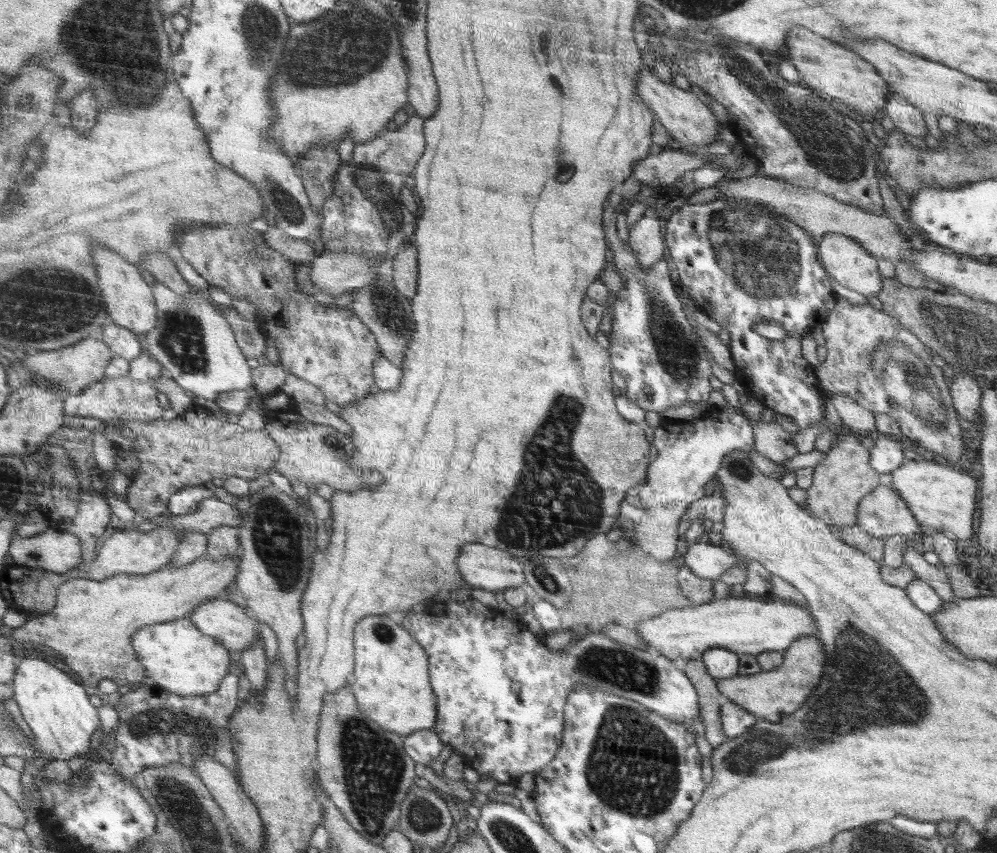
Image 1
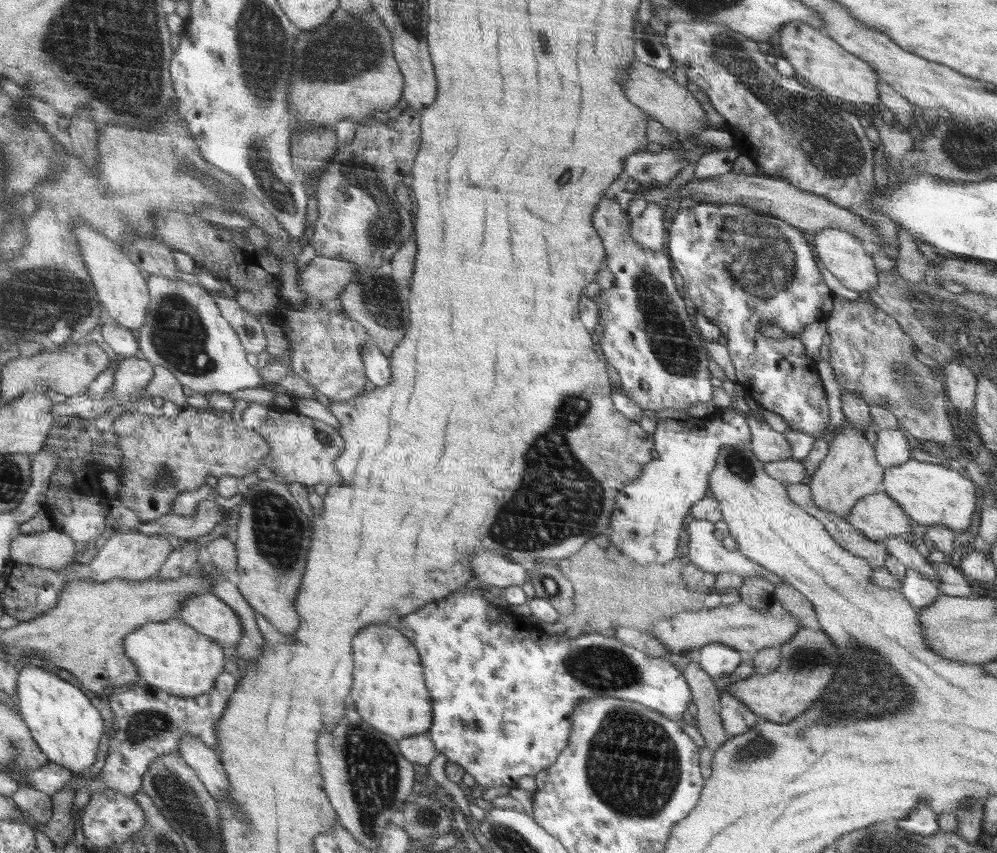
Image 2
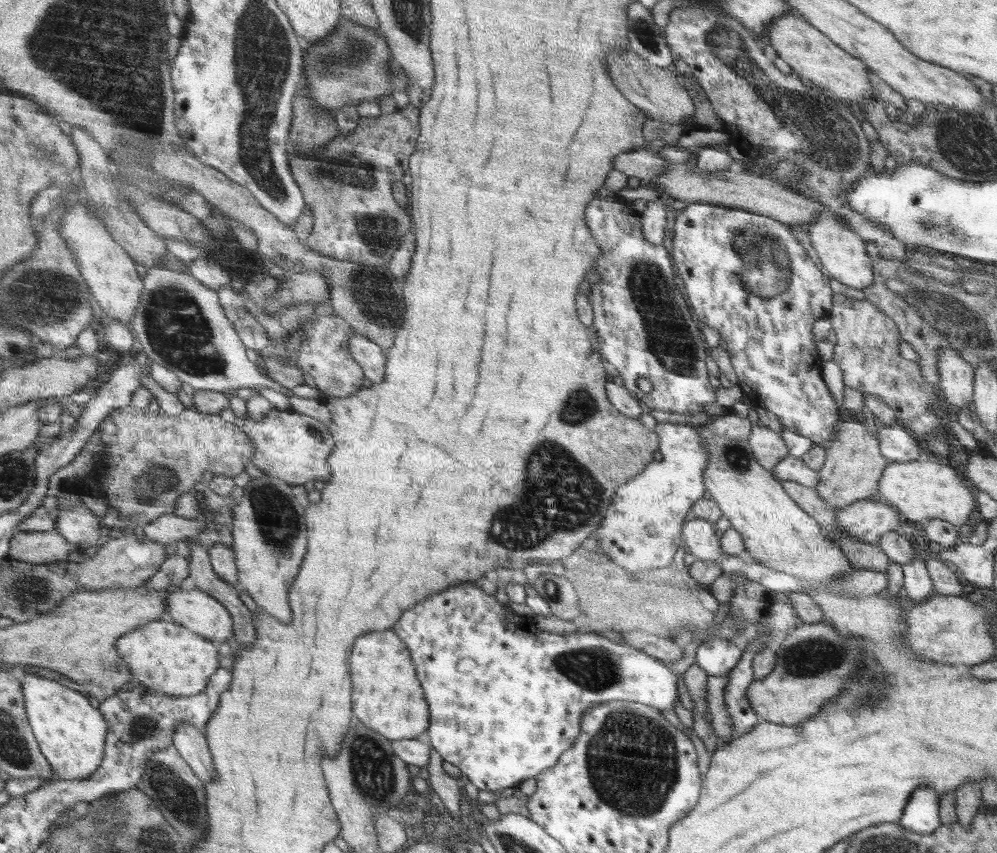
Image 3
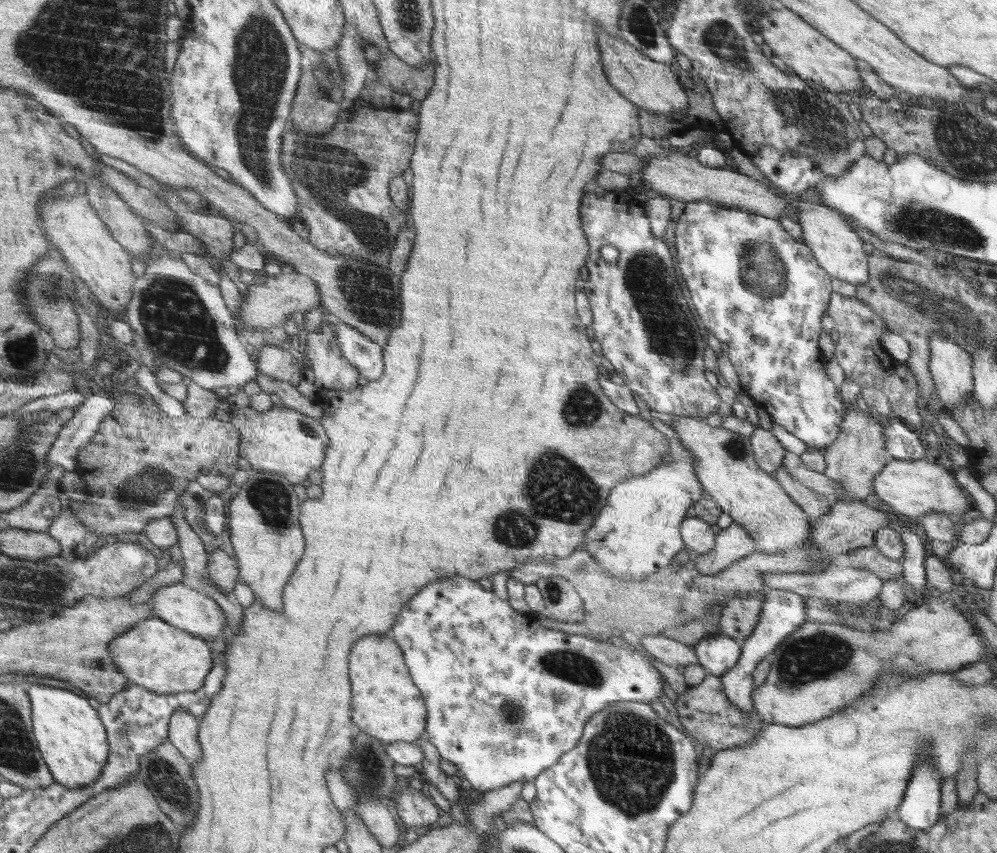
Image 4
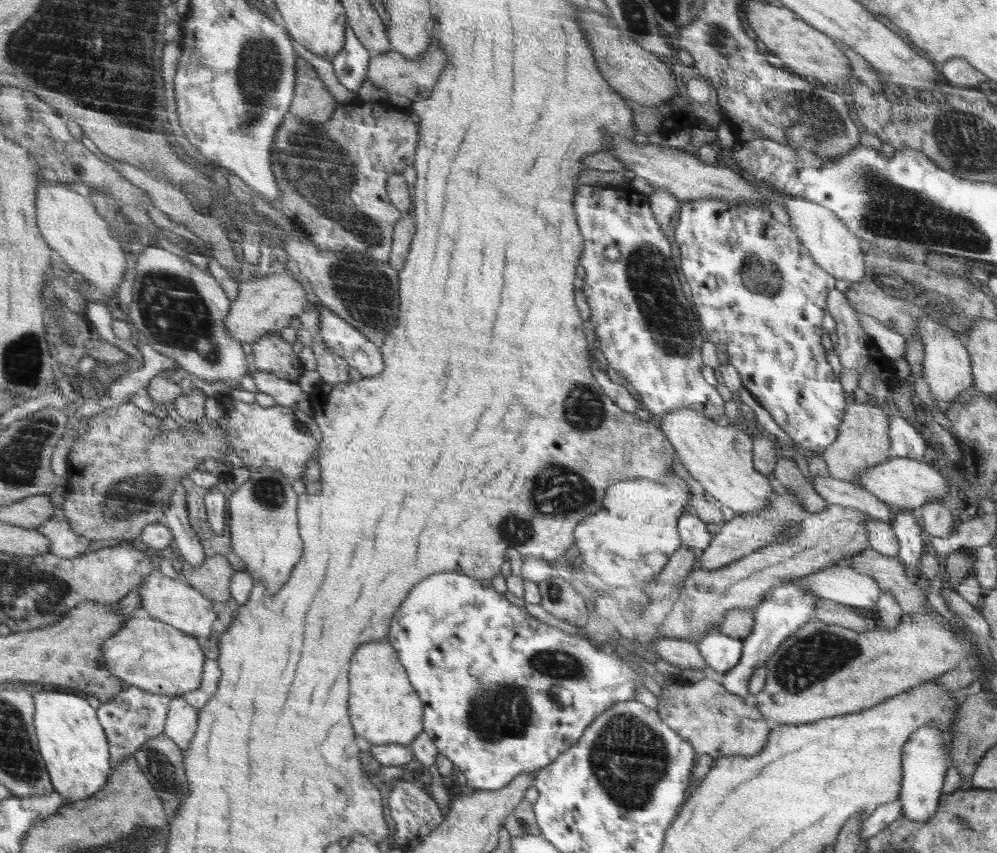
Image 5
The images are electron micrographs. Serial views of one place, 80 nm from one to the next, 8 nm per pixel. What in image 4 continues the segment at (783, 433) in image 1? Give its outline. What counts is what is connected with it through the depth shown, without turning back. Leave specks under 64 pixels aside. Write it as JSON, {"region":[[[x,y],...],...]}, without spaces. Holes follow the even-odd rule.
{"region":[[[756,428],[750,437],[757,465],[766,473],[773,475],[775,470],[783,464],[788,451],[769,430]]]}

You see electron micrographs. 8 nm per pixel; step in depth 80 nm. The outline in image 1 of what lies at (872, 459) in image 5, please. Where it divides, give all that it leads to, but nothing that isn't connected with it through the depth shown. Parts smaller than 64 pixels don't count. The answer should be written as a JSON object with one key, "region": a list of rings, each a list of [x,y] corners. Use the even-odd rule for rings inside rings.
{"region":[[[848,431],[838,437],[824,460],[814,467],[813,476],[812,486],[807,489],[806,510],[833,527],[856,525],[860,502],[880,485],[879,473],[872,467],[869,450],[862,445],[860,436]]]}

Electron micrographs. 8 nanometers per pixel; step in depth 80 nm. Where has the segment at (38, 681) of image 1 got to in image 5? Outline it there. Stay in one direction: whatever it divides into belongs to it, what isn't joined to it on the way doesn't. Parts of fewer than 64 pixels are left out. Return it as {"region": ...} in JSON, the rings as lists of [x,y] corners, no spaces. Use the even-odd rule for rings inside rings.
{"region":[[[38,692],[33,694],[34,706],[34,726],[37,731],[37,744],[40,748],[41,757],[45,761],[53,790],[69,800],[89,799],[100,792],[106,784],[109,777],[112,776],[112,763],[109,751],[109,738],[106,738],[105,729],[100,720],[96,720],[96,710],[80,696],[74,696],[73,692],[60,694],[60,692]]]}

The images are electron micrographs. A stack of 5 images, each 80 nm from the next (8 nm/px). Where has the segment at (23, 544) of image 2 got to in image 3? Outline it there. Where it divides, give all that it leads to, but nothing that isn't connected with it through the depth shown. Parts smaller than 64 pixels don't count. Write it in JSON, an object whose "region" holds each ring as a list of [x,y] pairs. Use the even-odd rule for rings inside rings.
{"region":[[[17,531],[10,539],[8,556],[19,561],[34,564],[50,564],[68,558],[70,546],[57,531]]]}

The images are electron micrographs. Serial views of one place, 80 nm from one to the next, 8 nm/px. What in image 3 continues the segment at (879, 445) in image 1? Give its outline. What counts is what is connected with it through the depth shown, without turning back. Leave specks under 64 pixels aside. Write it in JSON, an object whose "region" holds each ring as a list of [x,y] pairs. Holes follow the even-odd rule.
{"region":[[[898,422],[878,431],[881,453],[889,462],[908,462],[921,459],[924,450],[919,449],[918,438]]]}

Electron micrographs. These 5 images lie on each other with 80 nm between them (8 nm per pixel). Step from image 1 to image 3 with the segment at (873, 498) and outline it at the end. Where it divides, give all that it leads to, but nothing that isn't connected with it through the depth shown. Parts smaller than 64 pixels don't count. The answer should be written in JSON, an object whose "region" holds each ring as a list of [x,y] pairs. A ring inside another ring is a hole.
{"region":[[[872,499],[853,502],[844,509],[835,509],[835,519],[844,534],[856,538],[862,542],[877,543],[884,533],[896,531],[900,525],[900,512],[892,506]]]}

